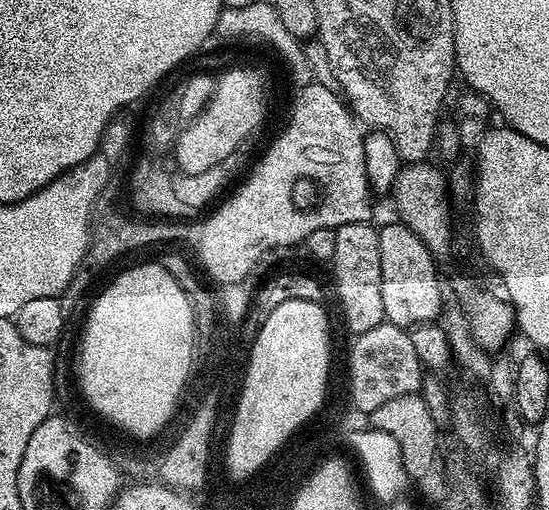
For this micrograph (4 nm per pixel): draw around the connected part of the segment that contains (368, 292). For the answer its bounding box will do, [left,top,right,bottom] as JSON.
[331,222,386,336]

